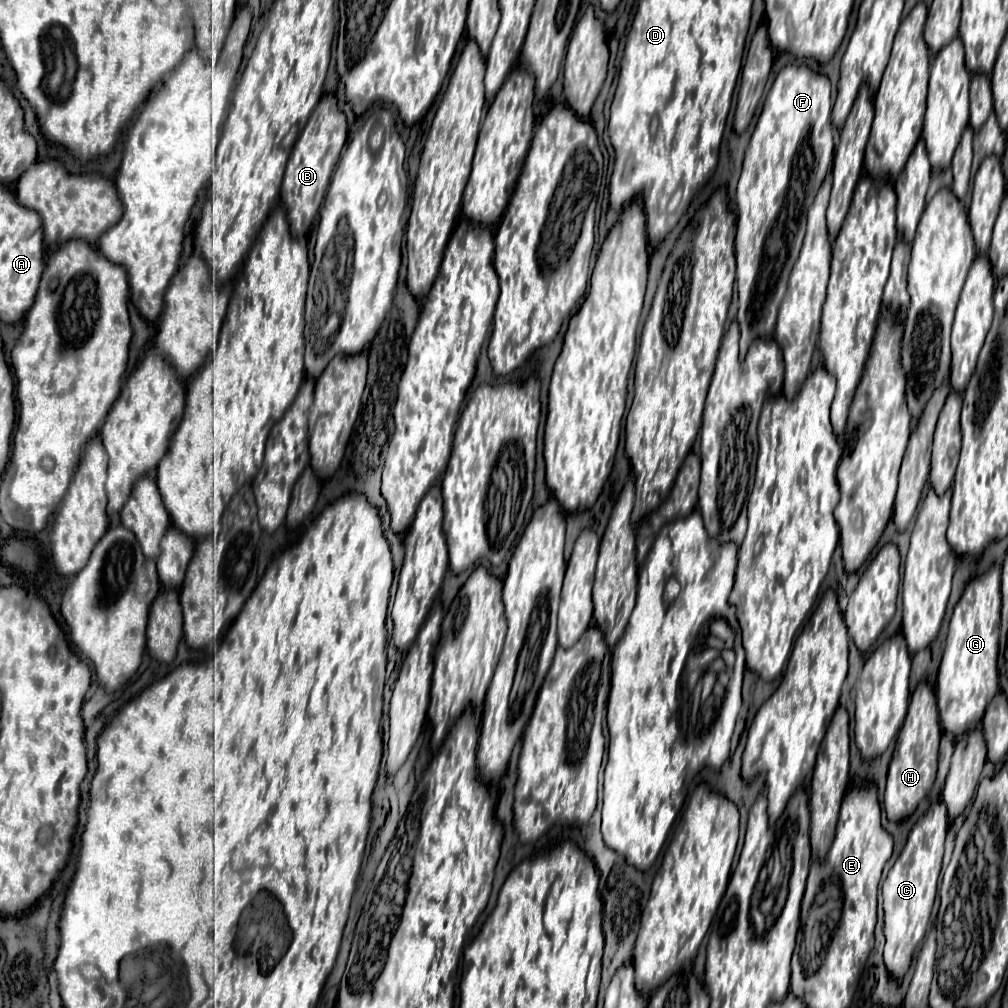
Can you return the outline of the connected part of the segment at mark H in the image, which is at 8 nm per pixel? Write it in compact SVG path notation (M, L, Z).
M920 682L910 698L908 714L900 730L894 756L890 762L890 770L888 770L888 784L886 784L886 794L884 794L884 808L886 808L888 820L900 822L908 818L932 790L934 780L936 780L936 770L938 770L940 736L942 736L942 728L938 720L938 706L936 706L934 690L926 686L924 682Z

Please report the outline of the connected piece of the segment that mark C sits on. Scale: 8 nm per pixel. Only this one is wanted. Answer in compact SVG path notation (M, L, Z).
M934 804L930 810L916 822L912 828L908 842L898 856L896 864L888 872L888 878L884 880L882 886L882 896L884 896L884 936L886 936L886 946L884 946L884 964L888 972L902 982L906 976L912 956L922 942L934 898L936 898L936 888L938 888L938 876L940 876L940 866L942 866L942 854L944 854L944 840L948 832L948 814L944 804Z

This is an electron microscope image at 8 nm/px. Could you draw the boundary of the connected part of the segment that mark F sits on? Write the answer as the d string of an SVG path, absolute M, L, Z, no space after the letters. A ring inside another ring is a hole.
M786 66L776 76L756 130L744 156L742 176L736 188L736 288L740 298L738 324L740 324L740 358L746 358L750 344L756 338L772 338L778 318L778 308L788 288L792 266L798 260L804 234L806 234L806 212L812 206L826 174L832 170L834 160L834 134L830 124L830 80L828 76L812 72L808 66Z

